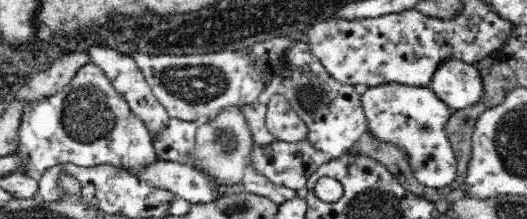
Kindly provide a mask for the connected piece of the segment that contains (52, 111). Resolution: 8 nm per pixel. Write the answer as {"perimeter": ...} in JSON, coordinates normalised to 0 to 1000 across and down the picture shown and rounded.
{"perimeter":[[[180,288],[157,301],[116,416],[47,479],[32,694],[53,712],[51,804],[72,817],[104,749],[214,753],[256,776],[298,731],[279,566],[250,507]]]}

